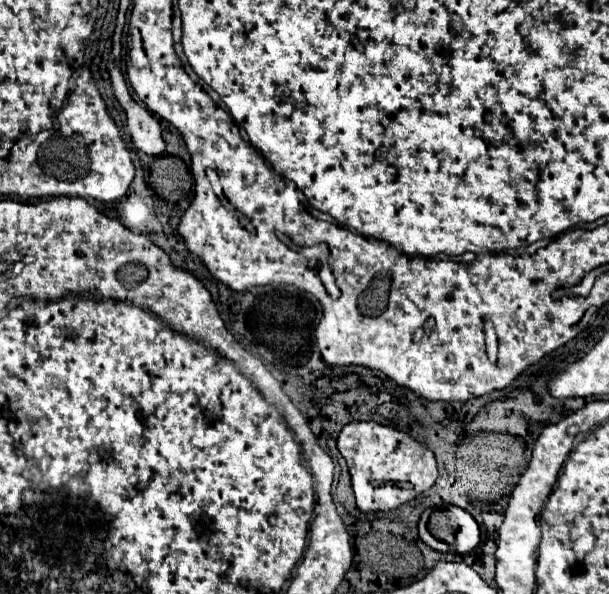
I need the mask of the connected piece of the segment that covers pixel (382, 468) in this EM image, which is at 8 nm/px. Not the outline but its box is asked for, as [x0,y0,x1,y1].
[338,422,438,514]

